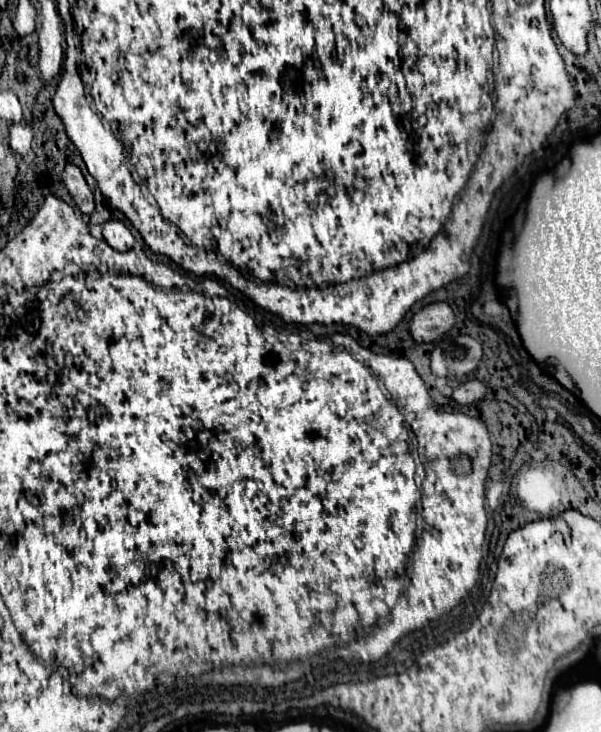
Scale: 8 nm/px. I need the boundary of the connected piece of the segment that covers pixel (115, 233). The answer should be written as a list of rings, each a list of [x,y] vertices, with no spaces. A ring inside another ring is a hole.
[[[110,220],[102,226],[102,234],[104,234],[104,240],[118,252],[126,252],[134,246],[134,236],[132,232],[118,220]]]

